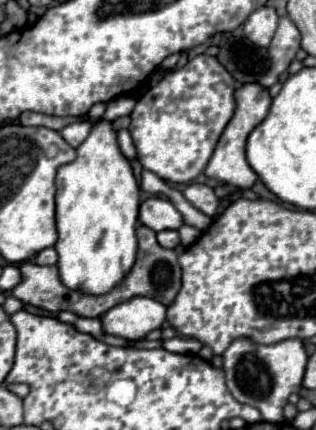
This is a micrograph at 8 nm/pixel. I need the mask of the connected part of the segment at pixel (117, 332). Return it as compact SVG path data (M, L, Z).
M135 296L123 304L117 304L101 316L103 332L129 340L139 340L151 330L161 328L161 324L165 322L165 312L167 306L159 300Z

